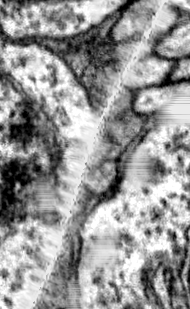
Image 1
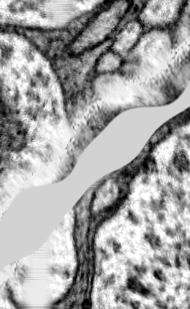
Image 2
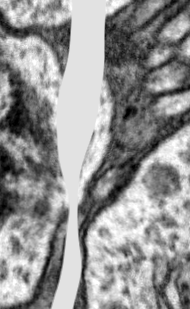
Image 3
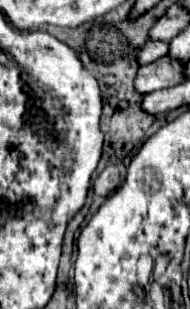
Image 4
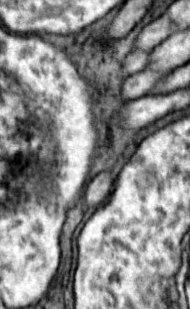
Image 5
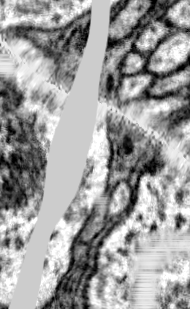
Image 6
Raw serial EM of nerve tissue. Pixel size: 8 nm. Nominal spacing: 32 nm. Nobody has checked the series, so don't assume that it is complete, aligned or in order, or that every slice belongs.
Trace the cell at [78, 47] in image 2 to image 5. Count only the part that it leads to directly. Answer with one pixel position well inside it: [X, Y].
[134, 11]

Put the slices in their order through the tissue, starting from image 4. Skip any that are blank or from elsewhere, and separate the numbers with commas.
4, 3, 1, 5, 6, 2

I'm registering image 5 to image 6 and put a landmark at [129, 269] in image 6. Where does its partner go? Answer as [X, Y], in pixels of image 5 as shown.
[105, 260]

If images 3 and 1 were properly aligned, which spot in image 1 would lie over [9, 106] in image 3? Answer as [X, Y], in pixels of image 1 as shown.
[19, 114]

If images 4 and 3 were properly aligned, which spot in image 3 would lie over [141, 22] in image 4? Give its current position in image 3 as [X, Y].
[153, 22]

